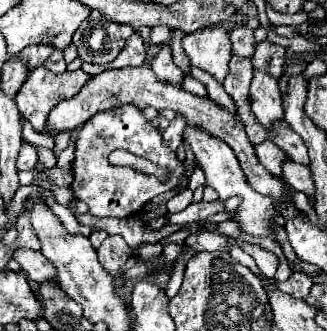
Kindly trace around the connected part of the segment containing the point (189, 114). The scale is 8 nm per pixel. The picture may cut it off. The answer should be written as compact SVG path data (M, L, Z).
M146 64L140 66L140 68L128 66L128 68L120 68L120 70L104 70L102 74L90 78L86 82L86 86L82 86L82 90L76 96L60 102L50 112L46 128L44 128L44 134L58 134L58 132L64 132L64 130L72 132L78 124L90 120L94 114L106 112L110 108L120 108L120 106L126 106L126 104L134 104L140 110L144 110L146 106L152 106L156 110L170 108L174 112L182 112L186 116L188 124L198 124L202 130L206 130L212 136L224 140L234 150L234 154L236 154L236 158L238 158L238 162L240 162L240 166L242 166L242 170L246 174L248 184L256 192L260 192L260 194L264 194L268 198L276 198L276 202L278 202L278 198L288 198L288 206L280 206L280 214L284 214L284 218L300 216L300 210L294 206L294 198L292 198L288 186L282 182L282 178L270 174L268 170L264 170L264 166L260 166L260 162L256 158L256 152L254 152L254 144L248 140L248 136L244 132L244 122L236 114L232 114L226 108L218 106L208 96L200 98L200 96L194 96L194 94L182 90L180 86L168 86L168 82L160 82L156 78L156 74L152 72L152 68L146 66Z

